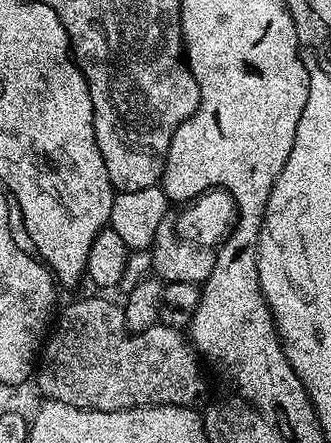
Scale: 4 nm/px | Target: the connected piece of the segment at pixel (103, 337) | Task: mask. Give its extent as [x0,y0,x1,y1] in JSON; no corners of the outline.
[35,295,202,412]

